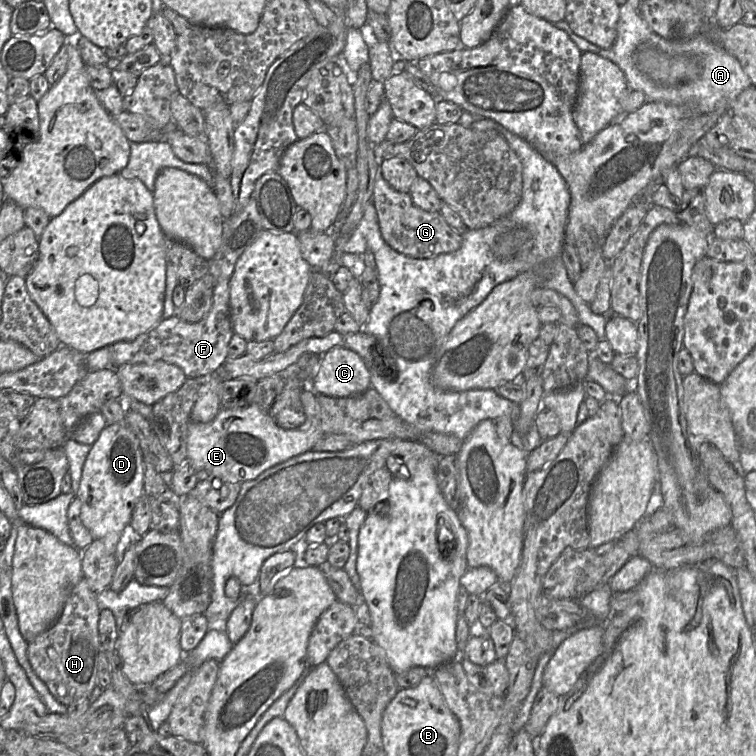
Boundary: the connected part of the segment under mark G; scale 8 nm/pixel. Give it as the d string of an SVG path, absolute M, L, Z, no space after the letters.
M379 175L373 189L373 205L377 212L380 232L384 241L395 251L416 259L434 256L458 250L462 237L455 232L439 212L428 212L417 207L410 193L394 190Z

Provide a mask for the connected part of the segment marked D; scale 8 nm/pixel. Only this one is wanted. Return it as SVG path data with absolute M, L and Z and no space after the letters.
M126 423L107 425L88 453L83 465L79 490L75 496L82 502L80 517L83 525L94 539L104 543L108 553L120 555L134 506L142 495L144 495L144 468L139 441Z

